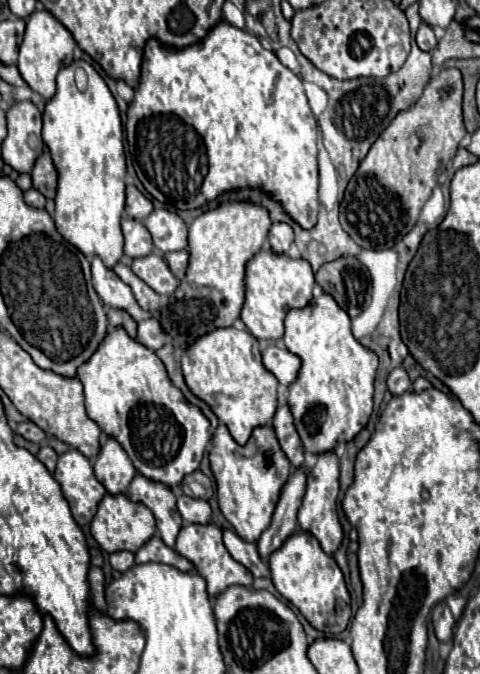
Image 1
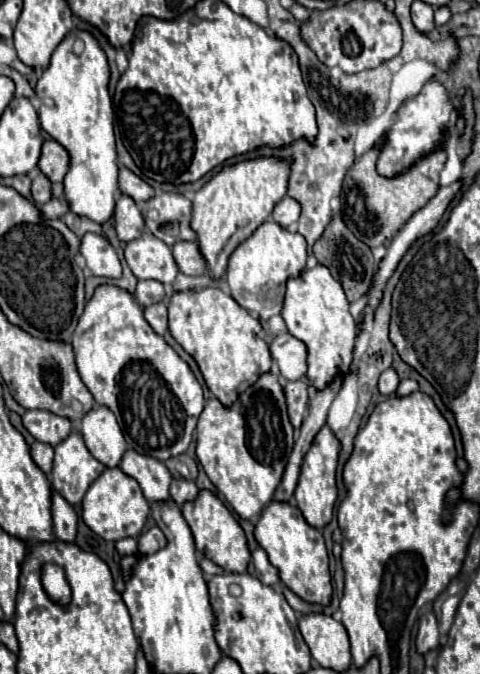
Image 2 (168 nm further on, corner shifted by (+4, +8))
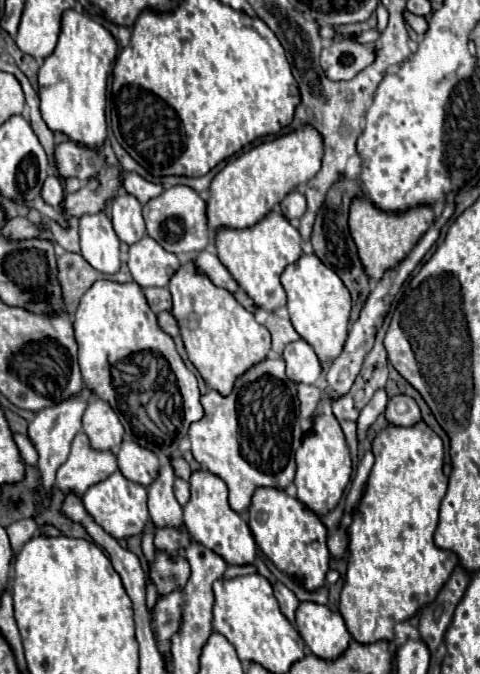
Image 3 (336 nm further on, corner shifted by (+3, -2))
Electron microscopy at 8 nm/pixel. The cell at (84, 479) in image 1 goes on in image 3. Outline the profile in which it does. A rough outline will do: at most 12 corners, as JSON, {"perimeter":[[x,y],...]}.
{"perimeter":[[79,431],[57,471],[57,489],[81,497],[117,471],[111,451],[95,451]]}

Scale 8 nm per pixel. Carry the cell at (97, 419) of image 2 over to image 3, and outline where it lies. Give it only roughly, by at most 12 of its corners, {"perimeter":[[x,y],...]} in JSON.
{"perimeter":[[101,399],[83,413],[83,431],[97,451],[123,443],[119,417]]}

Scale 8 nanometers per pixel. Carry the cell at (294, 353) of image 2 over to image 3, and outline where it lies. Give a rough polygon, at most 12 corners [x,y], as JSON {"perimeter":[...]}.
{"perimeter":[[303,339],[283,351],[293,383],[315,383],[323,367]]}

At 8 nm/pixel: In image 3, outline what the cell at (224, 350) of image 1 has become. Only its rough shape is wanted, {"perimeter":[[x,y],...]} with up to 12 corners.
{"perimeter":[[183,265],[171,315],[209,389],[267,359],[269,331]]}

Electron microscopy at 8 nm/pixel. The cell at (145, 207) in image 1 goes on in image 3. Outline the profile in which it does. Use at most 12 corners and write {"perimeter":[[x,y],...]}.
{"perimeter":[[125,173],[123,189],[141,205],[159,197],[161,185]]}

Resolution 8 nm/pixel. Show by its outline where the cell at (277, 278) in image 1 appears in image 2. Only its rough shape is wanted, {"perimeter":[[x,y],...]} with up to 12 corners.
{"perimeter":[[264,221],[228,259],[240,307],[270,319],[306,239]]}

